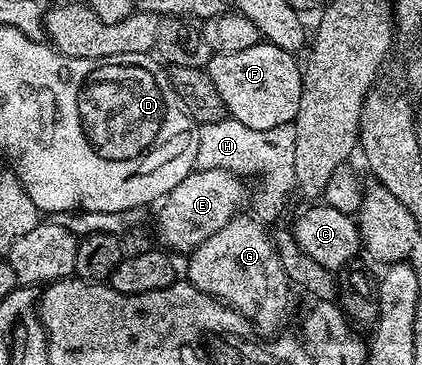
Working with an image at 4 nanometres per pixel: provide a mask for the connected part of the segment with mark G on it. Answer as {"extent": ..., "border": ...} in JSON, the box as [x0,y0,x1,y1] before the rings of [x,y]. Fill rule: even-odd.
{"extent":[185,214,289,338],"border":[[[236,214],[229,223],[221,226],[221,230],[217,230],[217,234],[205,238],[201,246],[190,252],[186,257],[185,280],[197,290],[240,312],[264,337],[271,338],[282,329],[279,327],[287,308],[289,281],[268,229],[254,215],[243,215]]]}

